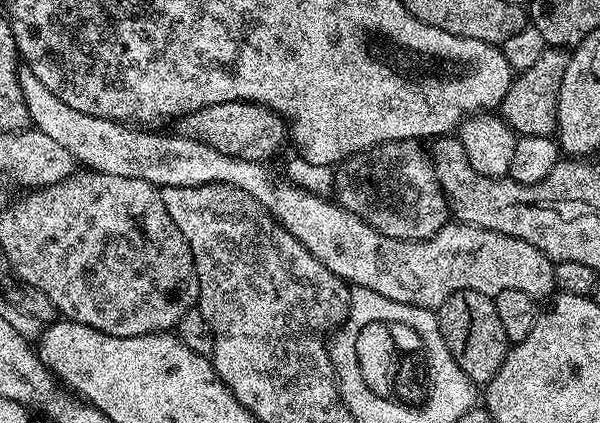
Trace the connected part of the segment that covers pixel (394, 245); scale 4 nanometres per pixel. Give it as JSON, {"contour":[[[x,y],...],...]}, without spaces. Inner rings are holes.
{"contour":[[[27,66],[21,67],[20,69],[20,85],[22,86],[22,98],[26,102],[26,110],[28,111],[31,127],[41,131],[42,134],[46,134],[49,138],[54,138],[63,149],[70,152],[73,161],[75,161],[77,165],[83,166],[85,169],[93,172],[101,172],[102,174],[118,174],[118,178],[142,178],[146,182],[155,184],[156,187],[161,190],[169,188],[170,186],[202,186],[203,184],[226,184],[244,190],[246,194],[250,194],[250,196],[262,205],[262,207],[267,209],[267,211],[283,225],[285,230],[287,230],[292,237],[302,242],[302,244],[306,246],[306,248],[310,250],[310,252],[314,254],[314,256],[318,258],[331,273],[334,273],[335,276],[339,277],[345,283],[351,284],[353,287],[374,290],[376,294],[381,294],[390,301],[402,302],[403,304],[409,304],[410,306],[430,308],[433,310],[439,309],[440,305],[446,302],[446,298],[450,298],[450,294],[454,294],[458,290],[474,290],[478,294],[486,294],[493,298],[502,290],[522,290],[522,294],[530,294],[532,299],[537,302],[543,301],[543,296],[545,296],[545,298],[551,297],[553,293],[557,291],[556,264],[549,260],[546,253],[542,250],[538,250],[538,246],[530,246],[530,242],[522,242],[522,238],[510,238],[510,234],[498,234],[494,230],[486,230],[485,228],[470,226],[469,224],[462,224],[459,222],[449,222],[445,224],[442,230],[438,230],[436,236],[431,236],[428,240],[402,240],[390,238],[388,235],[384,235],[380,231],[374,230],[368,223],[358,218],[353,212],[346,211],[339,204],[334,203],[325,197],[314,196],[286,182],[281,182],[282,184],[272,182],[271,176],[265,170],[267,167],[261,161],[230,158],[229,155],[221,154],[218,150],[214,150],[210,146],[206,146],[197,140],[191,140],[190,137],[183,134],[167,136],[164,132],[143,132],[143,130],[140,129],[143,127],[140,126],[129,126],[127,123],[118,120],[107,120],[101,116],[82,114],[82,110],[74,110],[70,106],[66,106],[66,102],[62,102],[62,98],[50,94],[50,90],[46,90],[46,86],[42,86],[42,82],[38,82],[38,78],[34,78],[34,74]]]}

